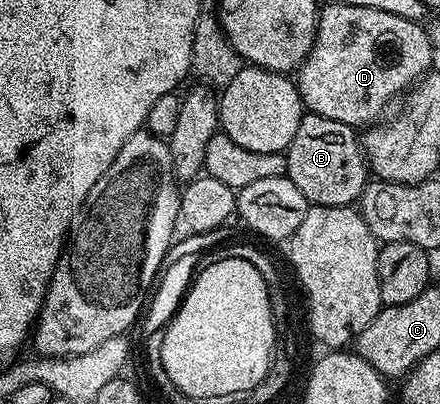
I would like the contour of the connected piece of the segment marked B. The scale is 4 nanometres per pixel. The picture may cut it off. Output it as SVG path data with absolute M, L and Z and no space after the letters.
M307 112L293 134L293 142L286 150L287 174L297 190L311 206L345 208L354 205L361 190L367 185L369 169L361 147L360 137L350 124L333 122L333 118L321 118Z

